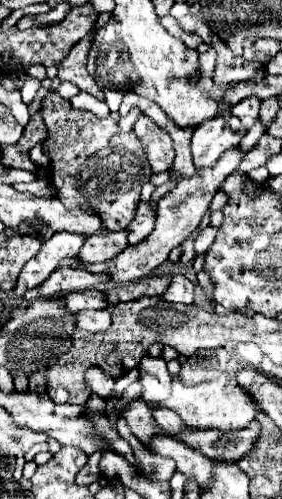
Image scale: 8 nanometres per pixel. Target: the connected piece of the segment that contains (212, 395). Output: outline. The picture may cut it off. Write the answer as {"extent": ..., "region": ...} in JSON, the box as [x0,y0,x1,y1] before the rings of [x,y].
{"extent":[150,374,260,432],"region":[[[220,374],[218,380],[196,384],[196,386],[186,386],[176,376],[176,378],[172,378],[172,396],[168,400],[164,400],[164,404],[152,404],[150,408],[152,410],[158,410],[158,408],[174,410],[182,418],[184,426],[188,426],[192,430],[214,428],[220,432],[246,428],[250,424],[250,420],[254,420],[254,416],[260,412],[258,404],[250,398],[250,394],[238,386],[236,374],[230,374],[230,376]]]}

